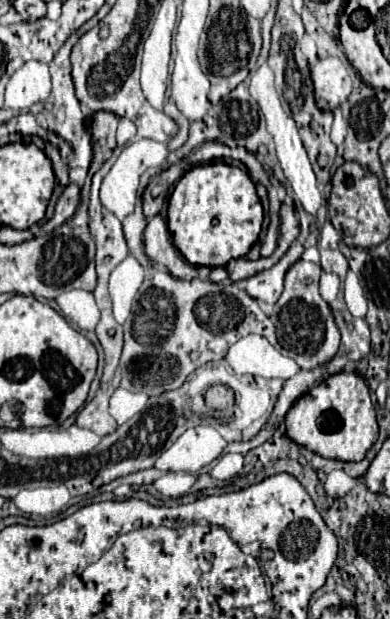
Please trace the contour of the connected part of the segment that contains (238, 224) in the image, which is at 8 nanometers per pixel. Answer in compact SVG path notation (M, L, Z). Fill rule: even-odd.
M224 162L194 166L192 170L188 170L182 176L182 180L176 184L168 200L168 230L172 234L176 248L194 266L216 268L216 266L226 266L232 258L242 258L252 248L252 244L258 240L262 218L264 218L262 204L260 204L256 186L250 180L248 172L228 166Z

